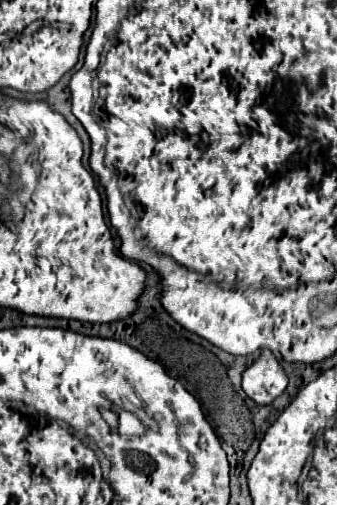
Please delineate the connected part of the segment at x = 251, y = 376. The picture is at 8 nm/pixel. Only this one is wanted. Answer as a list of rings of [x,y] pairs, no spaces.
[[[262,350],[260,358],[242,374],[242,388],[256,404],[272,404],[286,390],[286,386],[286,372],[270,350]]]

